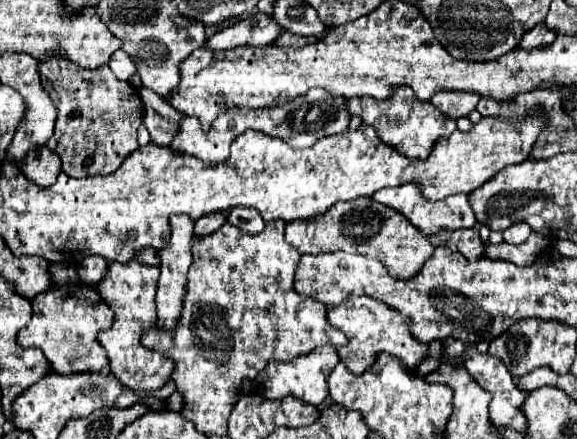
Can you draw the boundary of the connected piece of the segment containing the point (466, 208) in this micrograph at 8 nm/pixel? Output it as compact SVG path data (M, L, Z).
M409 183L409 185L401 185L401 187L393 187L393 189L381 189L373 195L375 201L397 209L399 213L403 213L421 233L429 233L435 235L435 231L447 229L447 231L457 231L457 229L465 229L465 227L473 227L475 225L475 215L473 209L467 201L467 195L451 195L449 199L441 199L441 201L427 201L421 197L419 189Z

